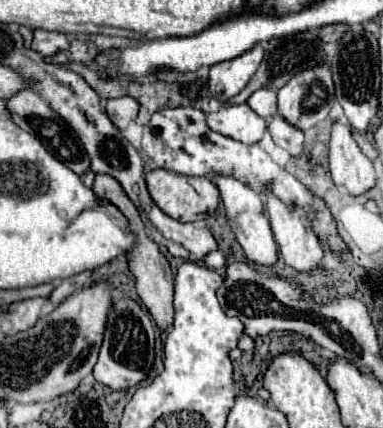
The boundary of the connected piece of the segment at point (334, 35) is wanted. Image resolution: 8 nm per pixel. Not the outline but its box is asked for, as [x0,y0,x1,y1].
[320,24,348,42]

